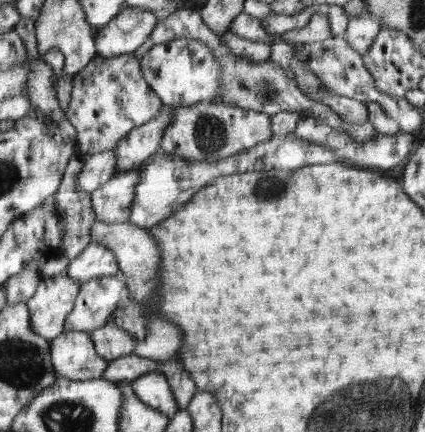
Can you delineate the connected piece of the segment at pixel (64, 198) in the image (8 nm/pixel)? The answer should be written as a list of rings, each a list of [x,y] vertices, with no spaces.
[[[77,148],[74,149],[59,191],[54,196],[54,204],[64,223],[64,240],[60,248],[70,261],[79,257],[87,248],[93,224],[97,220],[92,206],[92,194],[82,192],[76,186],[85,157],[83,153],[77,152]]]

